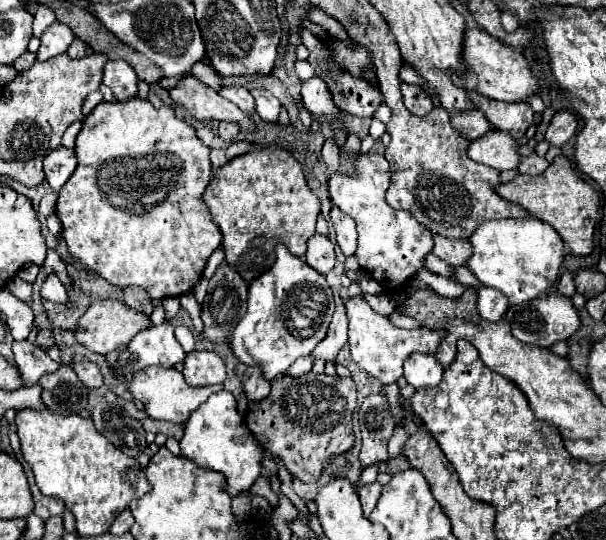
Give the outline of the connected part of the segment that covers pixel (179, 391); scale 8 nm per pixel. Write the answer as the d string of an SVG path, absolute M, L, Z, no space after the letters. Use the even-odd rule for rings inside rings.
M149 366L141 372L133 372L131 380L125 376L125 372L121 372L119 368L113 368L113 374L115 378L127 386L127 390L133 394L135 400L139 400L143 406L145 406L145 412L151 416L151 418L157 418L157 420L167 420L167 422L175 422L175 424L185 424L189 414L199 406L203 404L211 392L219 392L223 390L223 384L217 384L213 386L205 386L205 388L191 388L185 384L183 380L183 374L175 368L161 368L161 366Z

